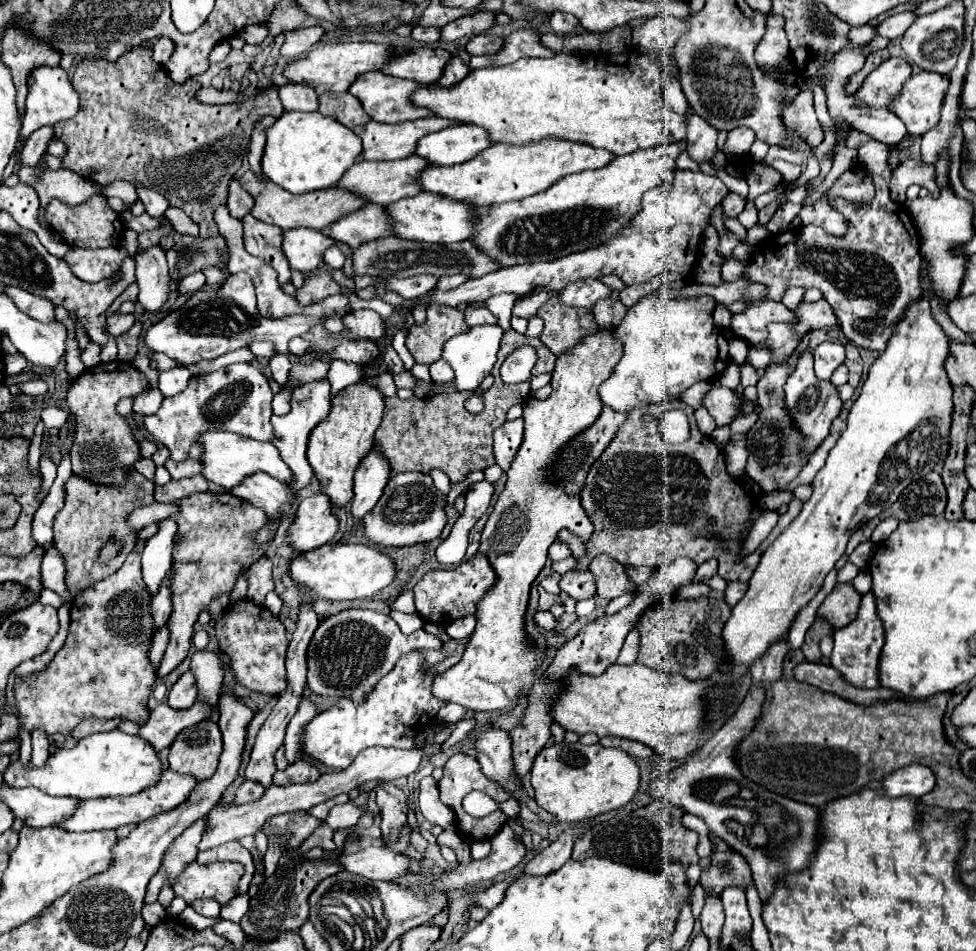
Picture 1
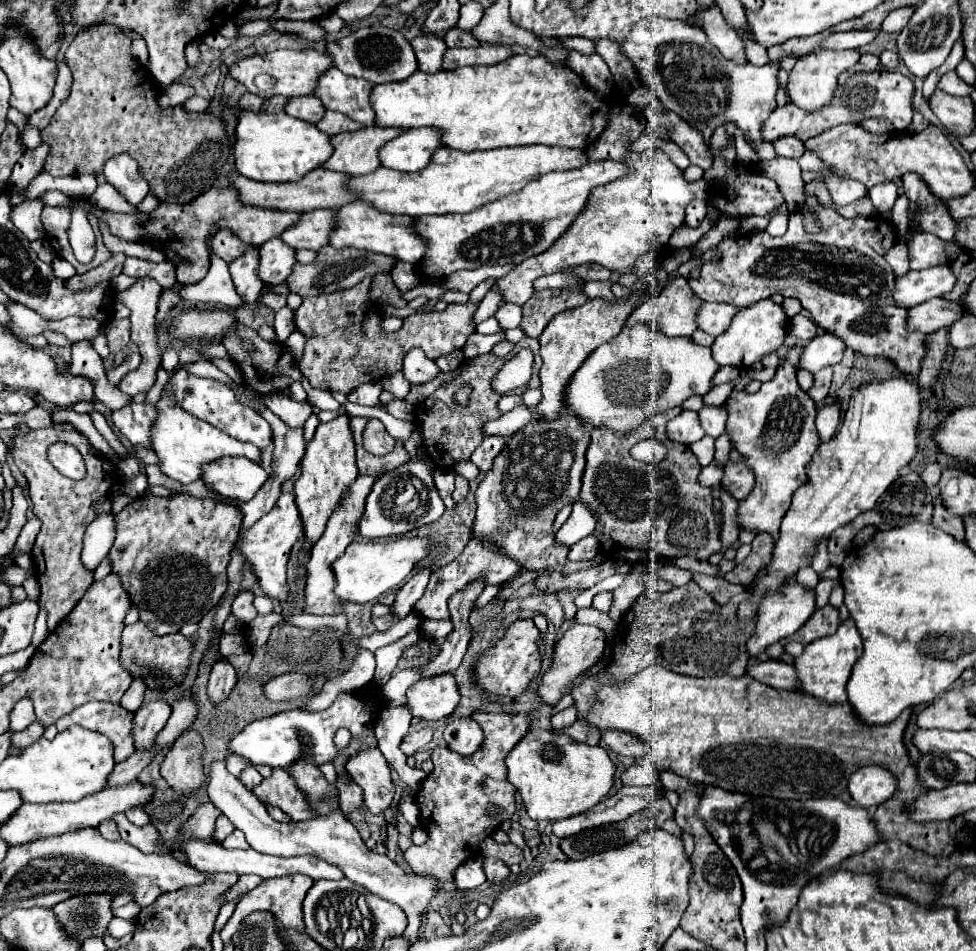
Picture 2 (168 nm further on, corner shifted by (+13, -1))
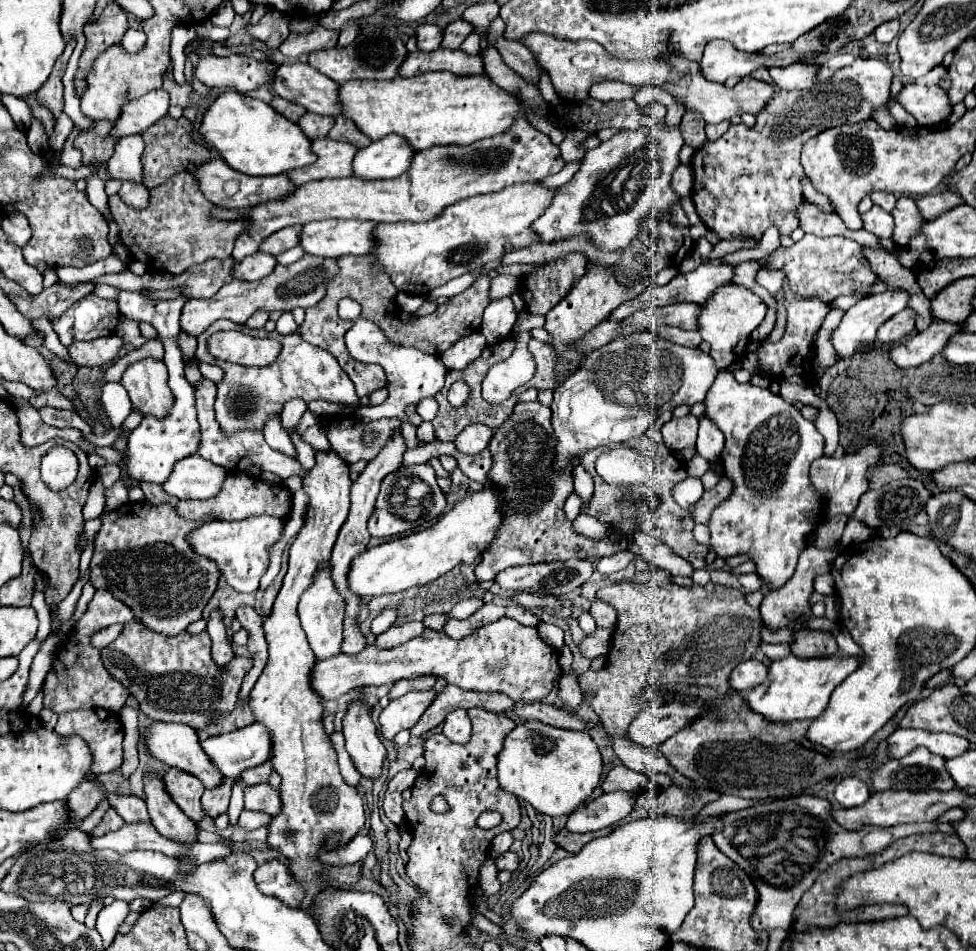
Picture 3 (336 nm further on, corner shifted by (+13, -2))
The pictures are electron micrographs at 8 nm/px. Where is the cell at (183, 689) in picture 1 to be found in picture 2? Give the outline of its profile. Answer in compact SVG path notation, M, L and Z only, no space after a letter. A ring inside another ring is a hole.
M150 701L142 705L136 711L136 727L134 727L136 749L150 747L154 743L156 733L166 725L170 715L172 715L172 707L166 701Z

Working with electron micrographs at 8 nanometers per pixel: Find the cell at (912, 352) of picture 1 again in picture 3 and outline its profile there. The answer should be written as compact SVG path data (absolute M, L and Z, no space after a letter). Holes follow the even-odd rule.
M868 444L860 452L854 454L844 454L842 458L828 458L822 456L812 462L810 478L818 494L822 494L828 500L828 515L854 514L858 505L860 496L868 490L868 470L872 470L880 462L880 454L884 452L882 446L878 444Z

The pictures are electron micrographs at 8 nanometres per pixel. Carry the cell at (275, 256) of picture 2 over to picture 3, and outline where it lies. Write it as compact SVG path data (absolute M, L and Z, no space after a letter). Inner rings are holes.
M250 254L242 262L236 262L232 266L232 278L236 280L258 280L270 274L270 270L276 266L276 258L270 254Z

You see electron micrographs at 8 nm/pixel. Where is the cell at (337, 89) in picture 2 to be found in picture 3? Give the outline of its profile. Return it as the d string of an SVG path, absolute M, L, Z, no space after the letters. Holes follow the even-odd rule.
M288 62L278 66L272 82L274 94L304 106L308 112L338 116L338 84L304 62Z

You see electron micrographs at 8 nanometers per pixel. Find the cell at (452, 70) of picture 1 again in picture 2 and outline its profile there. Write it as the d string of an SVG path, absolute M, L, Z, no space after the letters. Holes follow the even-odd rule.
M418 35L412 39L414 53L418 57L418 69L424 73L438 73L442 71L444 53L448 51L446 43L436 35Z

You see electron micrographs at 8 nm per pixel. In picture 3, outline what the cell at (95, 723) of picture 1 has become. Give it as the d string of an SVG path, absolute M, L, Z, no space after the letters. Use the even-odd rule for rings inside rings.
M88 708L88 710L74 710L74 712L62 712L58 714L58 722L54 728L56 734L60 736L80 736L92 754L92 774L106 774L112 772L122 764L122 740L124 740L124 730L122 722L114 716L114 712L108 712L104 708Z

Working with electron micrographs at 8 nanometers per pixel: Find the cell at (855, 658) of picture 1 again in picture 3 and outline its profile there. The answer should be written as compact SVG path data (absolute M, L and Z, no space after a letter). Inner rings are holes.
M786 656L782 660L774 660L772 666L768 668L766 680L756 686L754 690L744 694L744 706L768 722L780 722L780 724L790 724L794 720L810 720L816 718L824 712L828 706L832 690L846 680L856 668L860 660L854 656L848 658L812 658L812 660L800 660Z

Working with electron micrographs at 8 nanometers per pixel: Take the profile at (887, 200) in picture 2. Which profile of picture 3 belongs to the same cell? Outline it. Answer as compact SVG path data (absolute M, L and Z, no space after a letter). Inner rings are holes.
M872 206L866 214L860 214L862 224L868 232L876 234L878 238L890 238L894 230L894 222L888 212L884 212L880 206Z

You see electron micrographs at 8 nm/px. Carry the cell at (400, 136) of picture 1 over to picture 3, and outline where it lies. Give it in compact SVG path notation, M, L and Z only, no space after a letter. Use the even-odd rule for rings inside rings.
M330 138L314 140L312 152L316 154L316 162L310 166L302 166L296 170L286 172L292 184L306 184L310 180L324 180L324 178L346 178L352 174L350 162L358 152L356 146L348 142L334 142Z

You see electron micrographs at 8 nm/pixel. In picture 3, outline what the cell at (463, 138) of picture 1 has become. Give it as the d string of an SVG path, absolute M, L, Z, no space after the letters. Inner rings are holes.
M396 134L382 138L382 142L372 142L370 146L356 152L352 160L352 174L362 180L382 180L396 178L410 166L414 150L402 142Z

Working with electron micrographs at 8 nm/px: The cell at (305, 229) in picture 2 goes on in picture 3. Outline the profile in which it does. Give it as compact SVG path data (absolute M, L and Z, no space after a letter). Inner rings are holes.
M288 226L288 228L282 228L282 230L270 234L268 238L262 240L260 252L278 256L280 252L294 248L298 244L298 230L302 230L302 226Z

